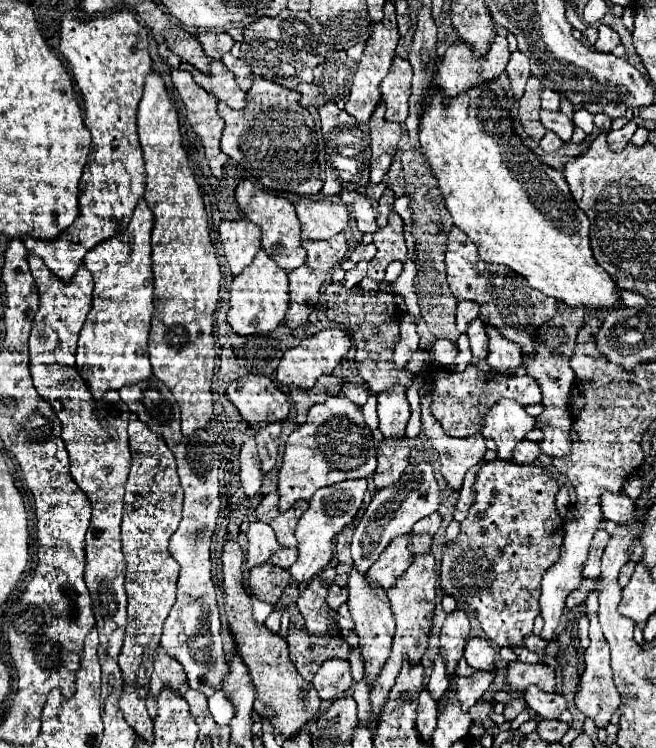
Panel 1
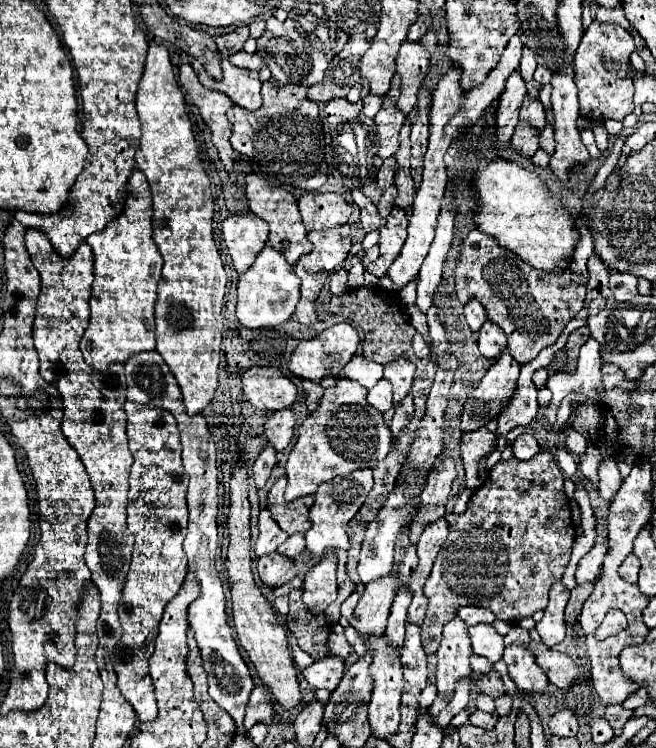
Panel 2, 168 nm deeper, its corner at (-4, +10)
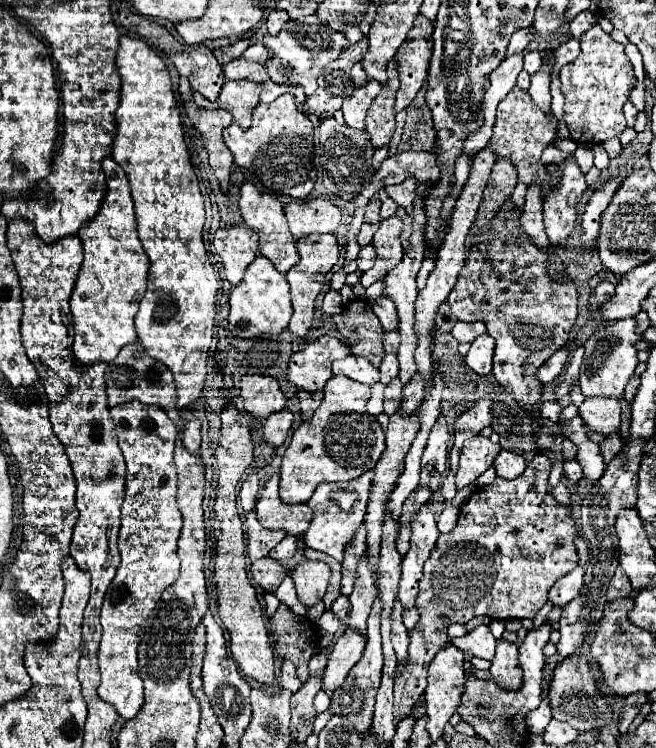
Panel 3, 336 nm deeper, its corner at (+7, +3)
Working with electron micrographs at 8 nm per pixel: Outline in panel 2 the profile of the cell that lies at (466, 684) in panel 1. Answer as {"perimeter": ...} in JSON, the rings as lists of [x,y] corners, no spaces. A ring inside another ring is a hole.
{"perimeter":[[[469,676],[467,680],[459,680],[457,690],[455,690],[451,700],[445,701],[439,696],[434,700],[429,708],[429,712],[439,728],[447,728],[451,718],[457,716],[467,706],[467,702],[471,698],[471,692],[473,692],[473,678]]]}

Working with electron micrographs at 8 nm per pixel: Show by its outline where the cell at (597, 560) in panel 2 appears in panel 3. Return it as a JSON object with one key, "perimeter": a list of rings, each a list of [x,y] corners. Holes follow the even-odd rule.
{"perimeter":[[[578,565],[578,567],[572,569],[568,575],[560,577],[560,579],[556,581],[556,585],[552,587],[552,591],[548,593],[548,601],[550,601],[552,605],[564,607],[566,603],[570,603],[570,601],[580,593],[582,579],[584,579],[584,567]]]}

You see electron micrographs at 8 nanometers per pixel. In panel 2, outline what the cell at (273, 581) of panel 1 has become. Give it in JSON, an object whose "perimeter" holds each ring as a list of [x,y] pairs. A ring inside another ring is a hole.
{"perimeter":[[[279,552],[261,556],[259,562],[257,562],[257,570],[259,570],[259,576],[261,576],[263,584],[267,584],[271,588],[283,586],[291,578],[297,576],[297,568],[295,568],[293,560],[283,556],[283,554],[279,554]]]}

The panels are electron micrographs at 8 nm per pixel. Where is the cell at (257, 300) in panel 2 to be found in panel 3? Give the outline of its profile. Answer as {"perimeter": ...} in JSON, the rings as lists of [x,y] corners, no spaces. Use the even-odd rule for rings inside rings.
{"perimeter":[[[258,255],[246,269],[240,285],[230,293],[230,315],[228,329],[236,337],[258,337],[262,333],[280,333],[288,327],[292,315],[290,287],[286,275],[276,271],[276,267],[262,255]]]}

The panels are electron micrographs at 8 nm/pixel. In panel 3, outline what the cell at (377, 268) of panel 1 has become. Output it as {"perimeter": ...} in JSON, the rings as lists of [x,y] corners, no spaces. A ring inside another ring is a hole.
{"perimeter":[[[388,217],[380,223],[380,227],[372,239],[372,245],[376,249],[376,263],[372,269],[364,271],[360,277],[360,283],[364,287],[370,287],[374,281],[380,281],[402,259],[400,231],[402,231],[400,217]]]}

